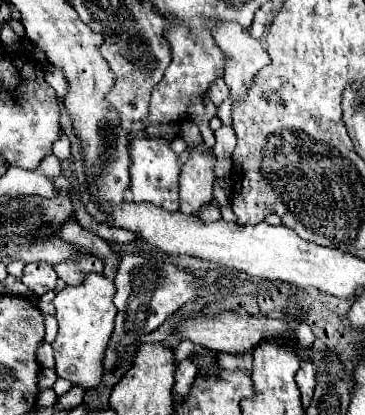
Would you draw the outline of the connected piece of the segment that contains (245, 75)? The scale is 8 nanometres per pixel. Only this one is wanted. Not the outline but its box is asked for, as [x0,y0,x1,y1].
[211,24,269,104]

